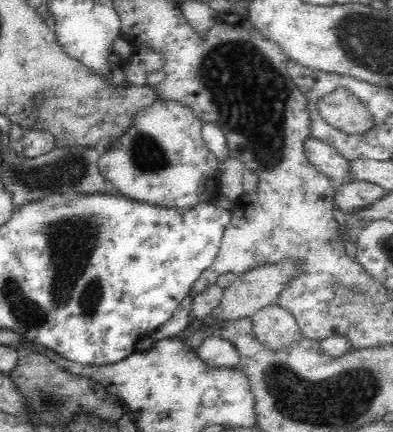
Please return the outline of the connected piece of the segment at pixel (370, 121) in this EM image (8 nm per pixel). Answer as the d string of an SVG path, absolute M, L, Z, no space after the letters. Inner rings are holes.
M346 89L331 91L316 103L320 117L346 134L364 135L375 126L375 119L364 104Z

